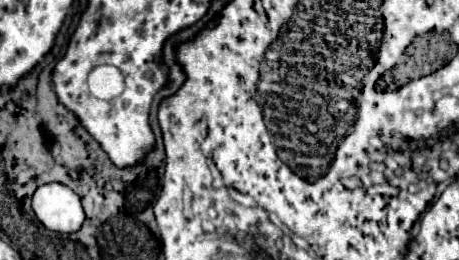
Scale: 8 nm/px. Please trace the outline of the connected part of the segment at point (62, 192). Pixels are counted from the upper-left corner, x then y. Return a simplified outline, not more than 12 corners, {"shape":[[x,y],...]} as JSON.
{"shape":[[63,183],[33,193],[33,211],[51,231],[85,221],[79,195]]}

